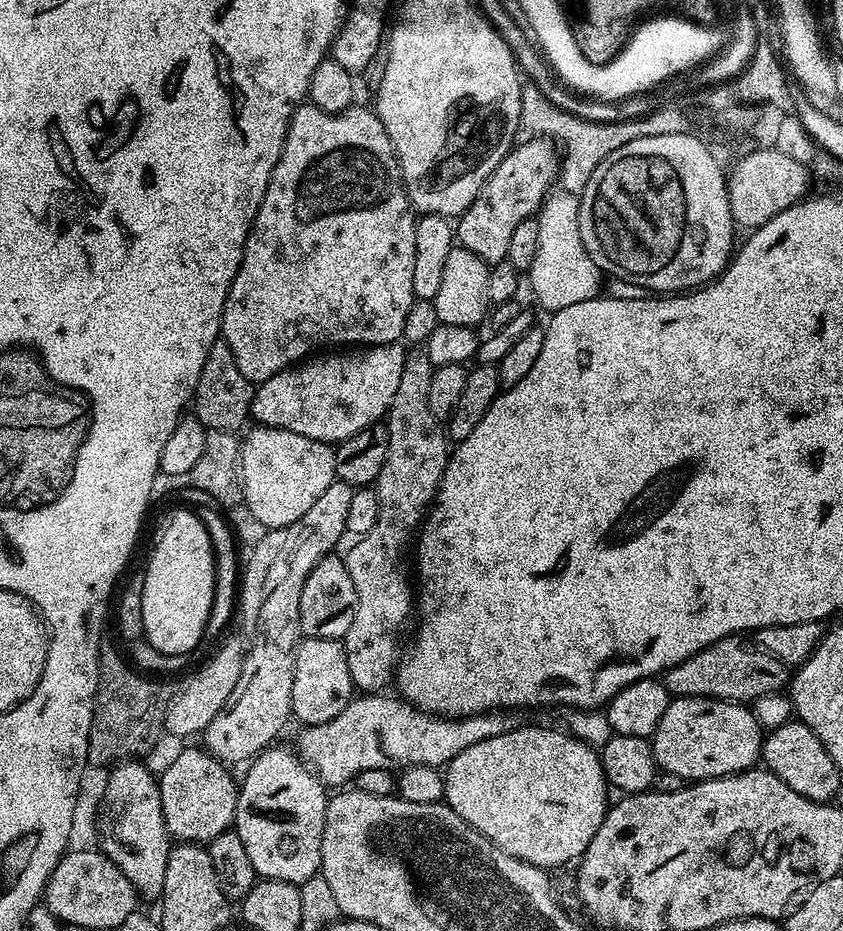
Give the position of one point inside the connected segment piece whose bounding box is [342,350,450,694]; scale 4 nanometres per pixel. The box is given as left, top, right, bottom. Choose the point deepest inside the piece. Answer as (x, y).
(419, 452)

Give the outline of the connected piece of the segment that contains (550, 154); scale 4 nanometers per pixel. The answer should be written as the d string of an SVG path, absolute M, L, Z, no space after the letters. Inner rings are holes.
M531 138L523 144L517 143L512 151L498 162L494 174L482 186L478 198L474 198L471 206L465 210L454 224L454 236L458 241L459 247L470 250L470 254L478 254L491 266L494 264L503 264L506 260L507 247L510 246L510 238L514 233L514 228L520 222L526 222L527 219L535 217L544 204L549 192L553 191L554 185L558 180L560 171L560 152L557 145L547 138Z

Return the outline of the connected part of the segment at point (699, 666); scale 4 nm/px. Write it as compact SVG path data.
M739 635L727 636L678 662L663 673L662 683L669 697L709 696L715 700L751 702L762 694L784 692L790 684L789 665L783 664L774 654L762 650L755 642Z

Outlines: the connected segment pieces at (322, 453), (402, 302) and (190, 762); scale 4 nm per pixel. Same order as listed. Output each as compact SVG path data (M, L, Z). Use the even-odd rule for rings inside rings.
M263 426L253 427L248 437L243 437L240 446L240 484L244 488L243 503L263 522L268 529L290 526L290 522L298 522L322 493L329 486L337 483L336 453L333 445L323 444L314 438L302 438L302 434L294 434L290 430L278 430Z
M311 102L301 104L292 115L292 125L284 139L278 166L274 166L266 194L262 198L262 206L258 206L258 214L246 238L240 269L230 286L222 314L220 334L230 346L230 354L234 354L234 362L238 362L238 370L242 370L242 374L246 374L246 378L258 386L266 378L274 378L274 374L282 369L291 368L311 357L317 350L397 343L408 324L408 311L414 305L414 230L417 219L417 213L404 188L394 146L371 107L353 106L344 112L327 112Z
M197 746L178 753L165 766L164 773L159 773L162 818L173 841L207 842L235 825L238 780L228 772L229 765Z

